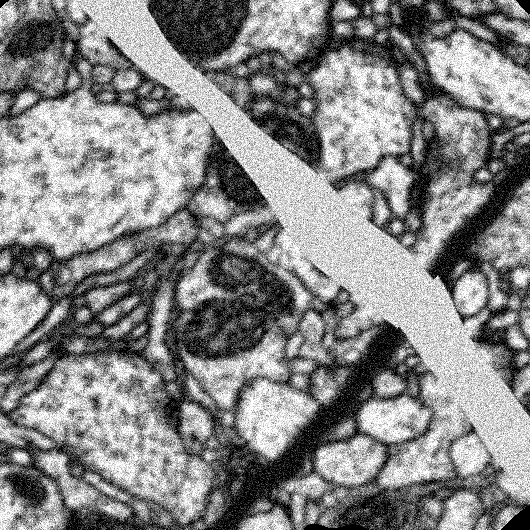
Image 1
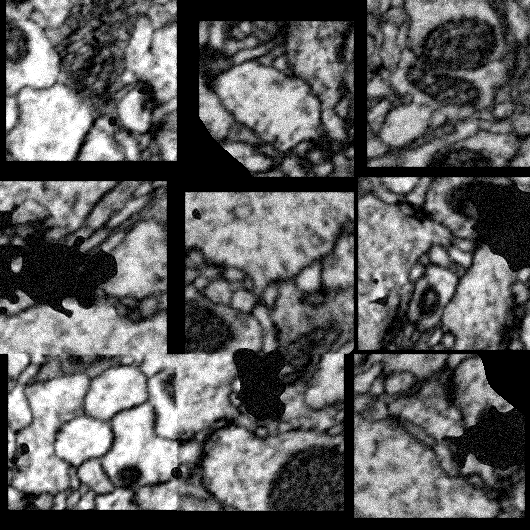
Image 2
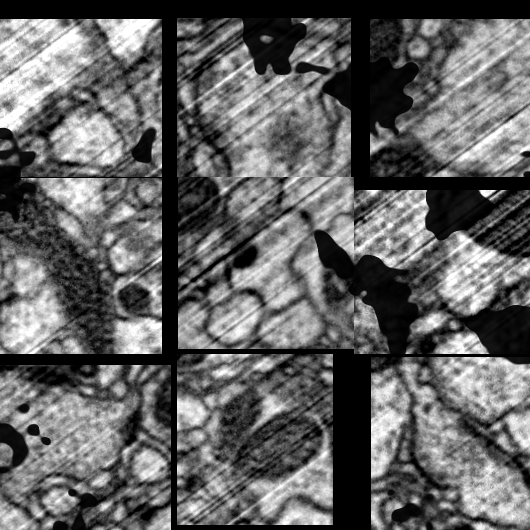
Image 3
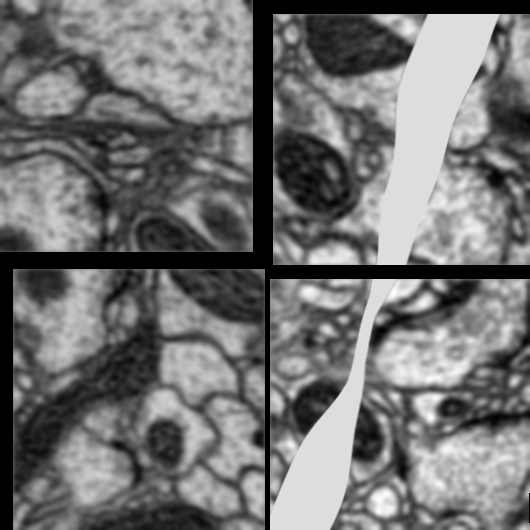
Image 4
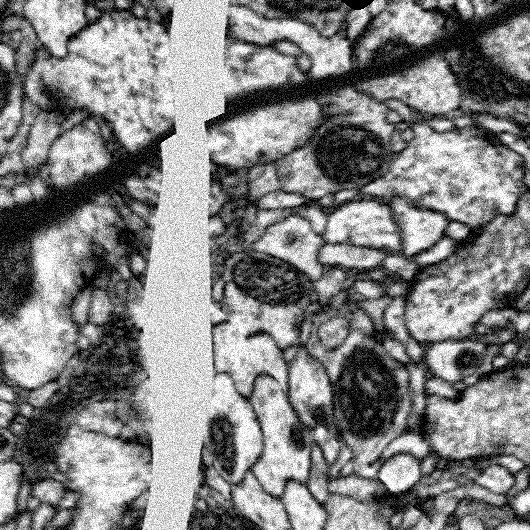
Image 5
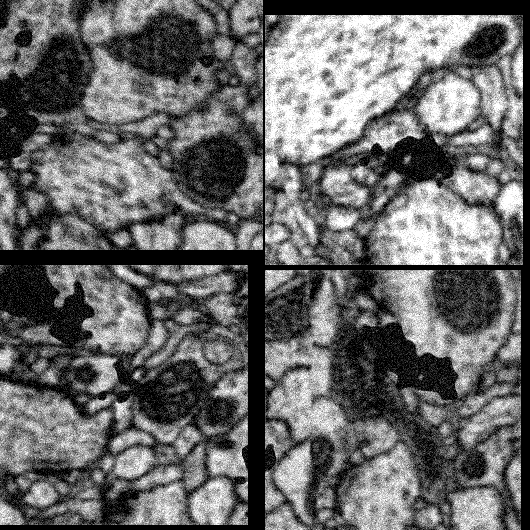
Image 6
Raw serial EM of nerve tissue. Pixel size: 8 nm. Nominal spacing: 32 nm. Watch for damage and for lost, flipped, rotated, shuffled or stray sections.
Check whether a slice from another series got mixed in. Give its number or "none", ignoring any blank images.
none

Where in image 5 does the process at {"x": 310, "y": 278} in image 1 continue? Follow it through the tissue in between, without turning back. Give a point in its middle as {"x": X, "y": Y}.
{"x": 361, "y": 224}

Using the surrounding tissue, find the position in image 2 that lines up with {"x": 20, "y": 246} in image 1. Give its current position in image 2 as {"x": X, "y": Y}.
{"x": 134, "y": 324}

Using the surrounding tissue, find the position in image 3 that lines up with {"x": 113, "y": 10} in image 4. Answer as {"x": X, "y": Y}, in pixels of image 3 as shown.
{"x": 43, "y": 51}

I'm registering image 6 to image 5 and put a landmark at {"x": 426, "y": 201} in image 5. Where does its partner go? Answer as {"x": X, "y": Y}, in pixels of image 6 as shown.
{"x": 149, "y": 216}

